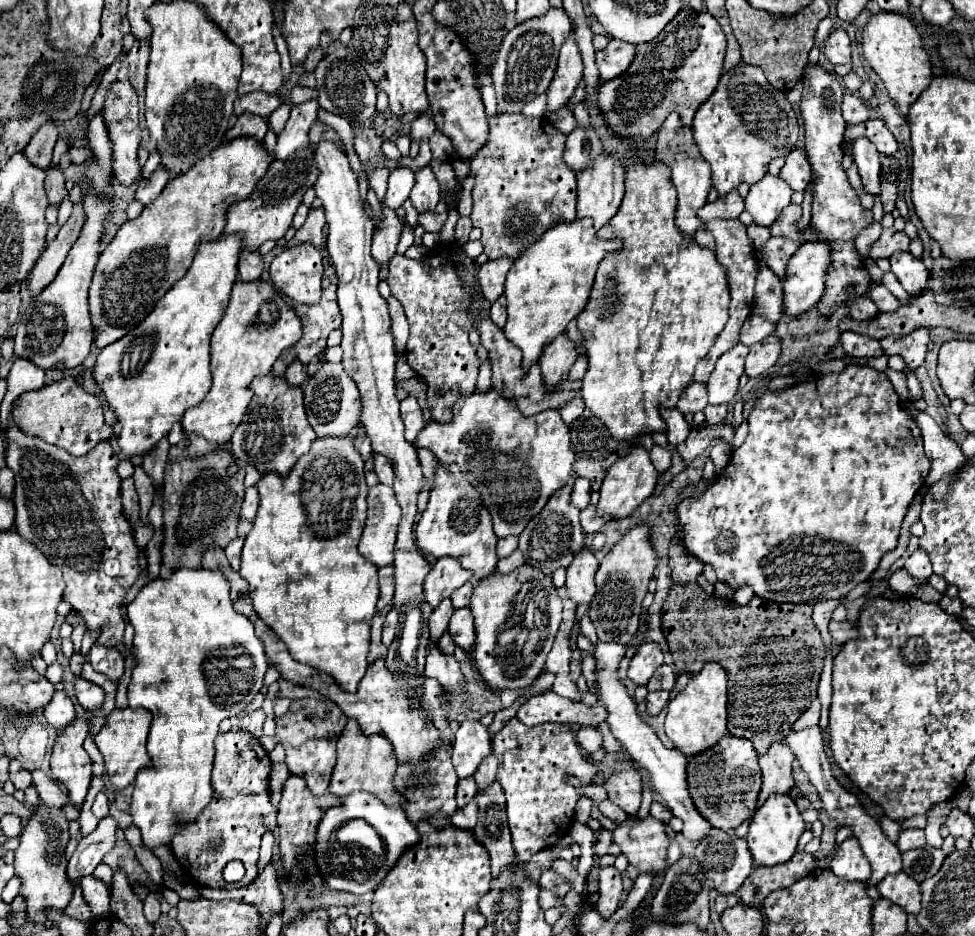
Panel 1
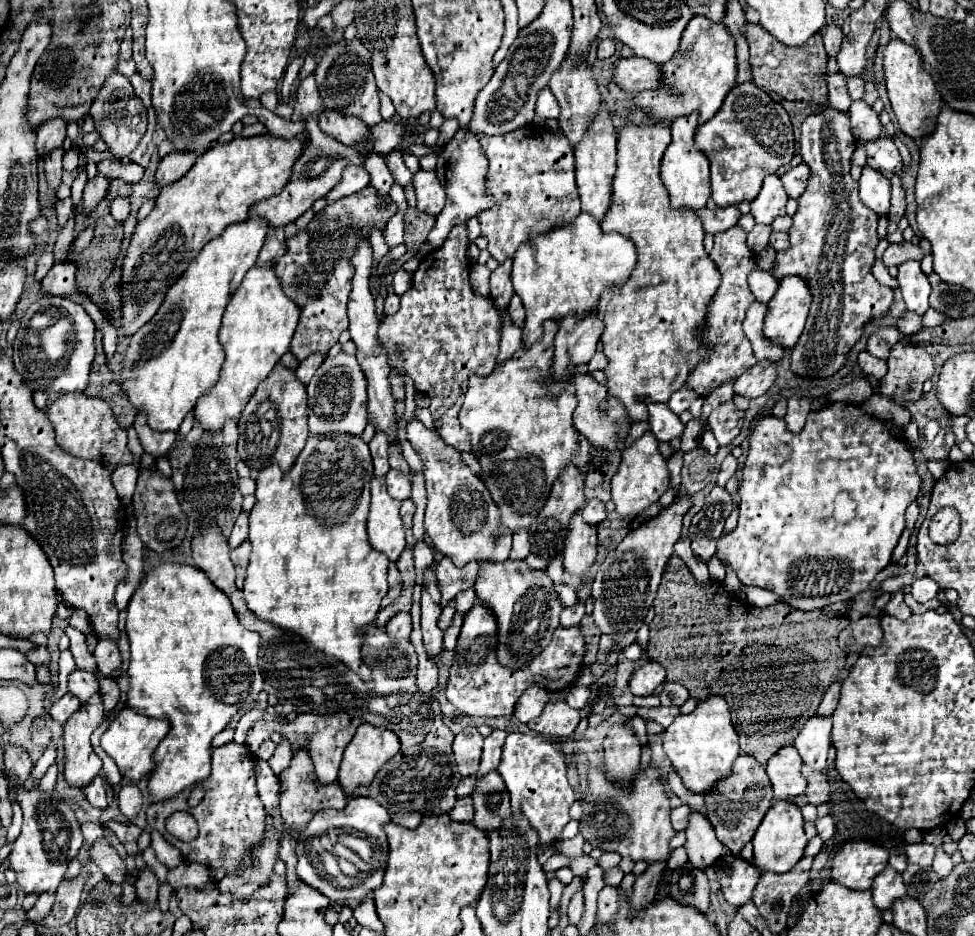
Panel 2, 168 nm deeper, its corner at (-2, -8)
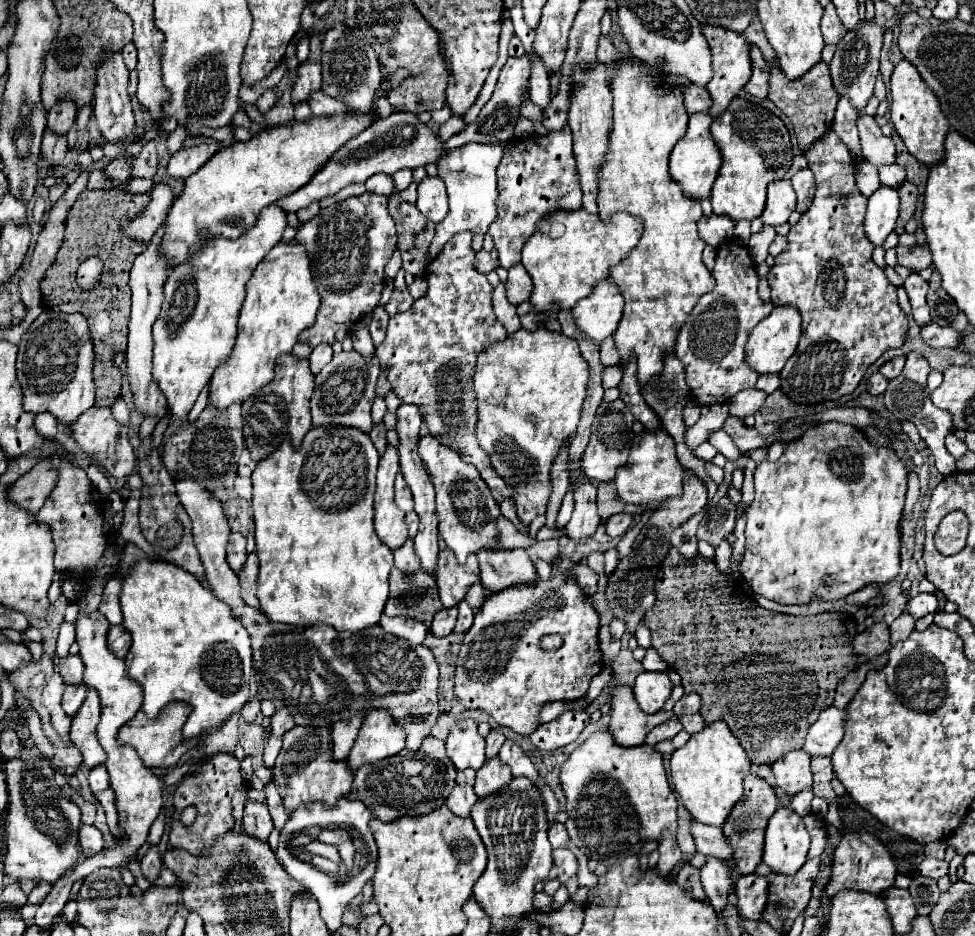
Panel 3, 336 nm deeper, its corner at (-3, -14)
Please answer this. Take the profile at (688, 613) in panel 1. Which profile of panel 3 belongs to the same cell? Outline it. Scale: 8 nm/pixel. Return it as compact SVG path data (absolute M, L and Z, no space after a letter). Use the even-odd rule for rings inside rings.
M676 548L668 552L660 566L656 604L644 616L644 624L652 630L652 646L660 658L680 674L684 692L696 692L702 698L700 714L706 724L722 718L756 766L772 766L780 756L800 750L808 728L832 704L836 684L856 666L856 654L850 646L852 636L856 636L852 614L790 616L764 610L740 586L722 576L714 562L704 558L688 560Z

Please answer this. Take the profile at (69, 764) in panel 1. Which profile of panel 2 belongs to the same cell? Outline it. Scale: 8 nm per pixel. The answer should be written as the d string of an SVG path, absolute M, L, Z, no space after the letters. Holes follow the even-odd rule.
M93 694L63 726L65 780L71 786L85 788L87 782L101 772L101 758L93 752L91 734L99 728L103 714L101 696Z

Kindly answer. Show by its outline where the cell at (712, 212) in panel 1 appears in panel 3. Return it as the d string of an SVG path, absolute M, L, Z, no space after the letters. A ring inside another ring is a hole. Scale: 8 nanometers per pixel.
M702 216L698 220L698 232L700 238L708 244L718 248L720 244L728 242L732 238L732 230L734 230L734 220L730 216Z

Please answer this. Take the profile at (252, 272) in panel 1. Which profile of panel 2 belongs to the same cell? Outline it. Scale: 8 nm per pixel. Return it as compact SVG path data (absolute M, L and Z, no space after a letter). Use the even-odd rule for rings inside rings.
M271 228L265 240L265 246L259 254L257 264L271 264L277 262L285 254L285 230L283 228Z

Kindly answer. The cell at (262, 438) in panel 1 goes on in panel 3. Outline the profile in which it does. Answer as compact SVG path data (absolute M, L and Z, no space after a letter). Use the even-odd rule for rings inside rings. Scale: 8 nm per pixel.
M292 354L280 356L274 368L274 380L264 388L260 388L242 404L244 442L254 462L260 462L266 456L270 456L284 440L290 440L294 448L300 448L302 438L312 428L310 422L312 390L314 390L314 374L308 368L308 360L298 360Z

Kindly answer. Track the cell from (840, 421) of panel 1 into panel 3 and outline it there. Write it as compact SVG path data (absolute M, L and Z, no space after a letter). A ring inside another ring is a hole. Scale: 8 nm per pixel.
M826 422L820 426L812 426L800 436L800 440L792 440L788 444L784 456L776 462L762 462L756 466L754 472L754 500L750 506L744 510L744 520L746 520L746 550L740 560L740 574L742 580L748 584L748 588L768 600L774 600L778 604L796 604L796 606L806 606L812 602L812 598L832 602L832 600L842 600L848 594L864 588L866 584L886 584L888 580L896 578L900 572L900 520L902 520L902 506L904 506L904 496L906 496L906 468L898 460L896 452L892 448L876 448L872 446L866 436L842 422Z

